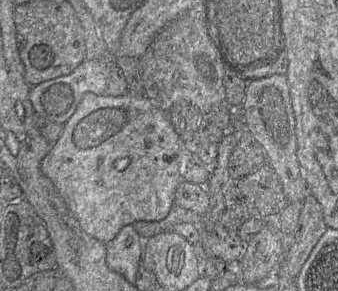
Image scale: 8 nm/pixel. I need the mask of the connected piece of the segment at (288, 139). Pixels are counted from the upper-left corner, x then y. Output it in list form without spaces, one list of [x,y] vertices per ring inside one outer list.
[[[271,75],[248,83],[245,99],[241,107],[241,116],[245,128],[262,146],[266,154],[266,163],[277,174],[287,203],[303,202],[310,194],[302,169],[297,160],[297,138],[295,135],[295,117],[291,105],[289,85],[286,75]]]

